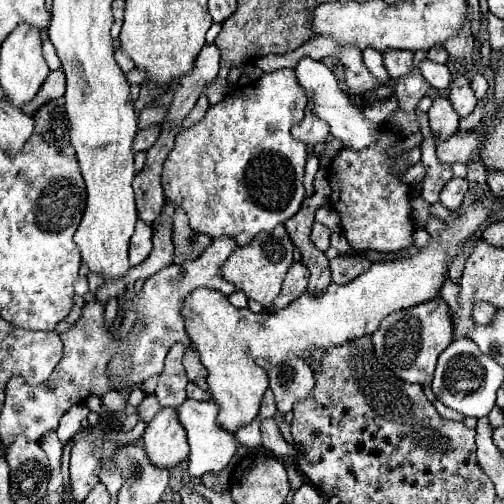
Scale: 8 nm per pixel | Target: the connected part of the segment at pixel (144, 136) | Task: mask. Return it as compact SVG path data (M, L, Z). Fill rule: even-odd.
M150 126L150 128L146 128L146 130L140 130L140 132L136 134L136 138L134 138L134 144L132 144L134 154L136 154L136 152L146 152L146 150L156 142L158 134L160 134L160 126Z

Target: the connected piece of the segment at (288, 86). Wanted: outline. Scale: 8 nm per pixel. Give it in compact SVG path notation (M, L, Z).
M280 70L280 72L272 72L272 74L264 74L260 80L248 84L248 86L242 86L230 94L224 96L222 102L218 102L216 106L210 106L206 116L196 122L194 126L190 126L188 130L180 132L176 136L176 144L164 164L164 178L162 178L162 184L164 184L164 194L170 202L174 202L176 206L184 208L186 214L188 214L188 220L190 220L190 228L198 234L206 234L210 238L218 238L218 236L230 236L236 240L238 246L244 246L248 244L258 232L272 232L272 228L276 228L278 224L286 222L288 218L292 218L300 206L302 206L302 200L304 200L304 186L302 186L302 178L304 178L304 168L306 168L306 158L308 158L308 148L304 142L298 142L290 136L290 128L294 124L298 124L302 118L304 118L304 108L306 108L306 92L304 88L300 88L300 84L296 82L296 76L294 76L294 70Z

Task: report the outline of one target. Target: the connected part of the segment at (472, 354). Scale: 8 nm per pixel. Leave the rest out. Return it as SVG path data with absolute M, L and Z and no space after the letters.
M456 338L440 354L432 380L432 392L440 402L472 418L484 418L490 414L490 410L496 404L496 392L500 386L502 386L502 366L496 364L496 360L492 360L490 356L482 354L480 348L476 348L476 344L472 344L472 340L468 338Z

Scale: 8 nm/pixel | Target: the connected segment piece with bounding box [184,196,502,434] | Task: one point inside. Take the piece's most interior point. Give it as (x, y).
(229, 341)

